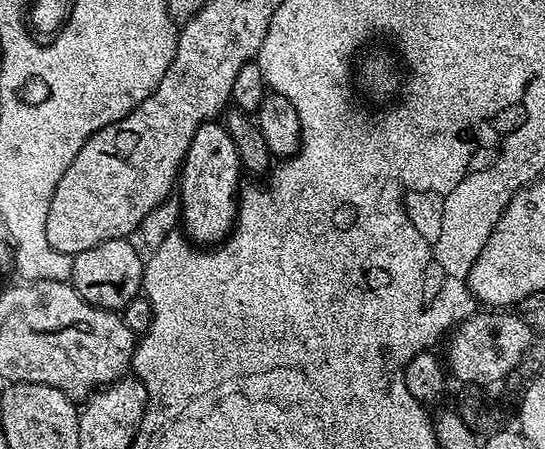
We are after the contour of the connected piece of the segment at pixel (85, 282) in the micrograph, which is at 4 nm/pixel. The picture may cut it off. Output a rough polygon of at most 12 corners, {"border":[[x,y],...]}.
{"border":[[129,238],[72,257],[69,280],[87,303],[124,310],[145,265]]}

